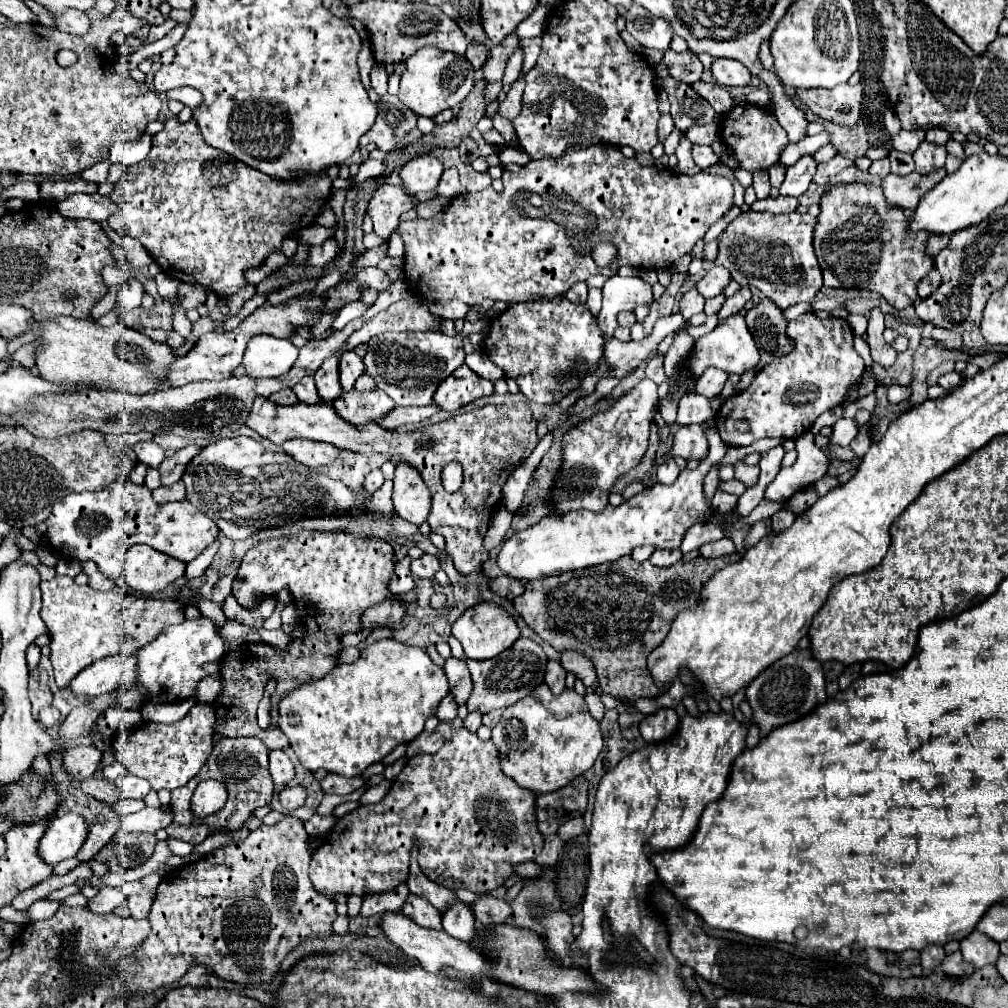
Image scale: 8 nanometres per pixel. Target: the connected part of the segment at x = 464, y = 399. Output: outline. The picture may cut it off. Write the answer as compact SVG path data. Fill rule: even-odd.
M462 365L456 373L452 373L452 377L446 377L446 381L438 385L432 401L440 411L456 411L462 405L492 393L492 381L478 377L468 365Z

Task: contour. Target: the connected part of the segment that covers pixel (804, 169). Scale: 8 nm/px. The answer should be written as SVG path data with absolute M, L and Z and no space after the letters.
M812 155L800 157L794 165L786 169L786 179L780 185L780 195L790 195L790 197L800 197L806 193L812 177L816 173L816 161Z

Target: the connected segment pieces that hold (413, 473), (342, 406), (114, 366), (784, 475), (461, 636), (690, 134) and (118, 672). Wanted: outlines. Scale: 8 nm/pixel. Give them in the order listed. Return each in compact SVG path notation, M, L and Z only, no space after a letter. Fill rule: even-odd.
M400 463L396 467L392 503L394 503L394 511L404 521L414 525L424 523L430 511L430 491L424 485L420 473L406 463Z
M380 389L368 393L348 391L334 401L334 407L346 421L362 425L364 421L376 421L384 417L394 407L394 401Z
M60 315L60 317L50 317L48 321L30 321L28 329L38 329L38 351L36 351L36 367L38 373L46 379L46 381L58 381L58 383L88 383L88 385L96 385L96 387L112 387L112 389L120 389L132 395L142 395L142 393L150 393L156 389L164 389L164 373L168 369L168 365L176 359L174 351L164 345L164 343L154 343L148 337L144 337L142 333L138 333L136 329L124 325L122 321L114 323L112 327L102 327L96 321L88 321L88 319L76 319L76 317L68 317L68 315Z
M804 433L804 437L796 439L796 451L796 463L792 467L782 467L776 479L766 487L766 501L786 501L788 497L792 497L792 493L798 493L800 489L824 477L828 469L828 459L812 443L812 433Z
M482 601L476 603L472 607L468 607L462 617L458 617L452 625L452 635L462 643L464 647L464 655L468 659L492 659L496 655L500 655L504 649L512 647L514 641L520 637L520 629L514 621L514 617L500 605L492 603L492 601Z
M740 103L736 107L732 107L732 111L724 113L720 117L720 123L710 123L707 125L693 125L686 131L686 137L692 143L702 143L702 145L712 145L718 139L718 132L720 137L724 139L724 145L736 155L738 163L742 169L754 173L754 171L768 171L772 165L778 163L782 149L785 149L789 141L787 134L778 125L776 117L764 109L764 107L756 107L750 103ZM696 133L704 133L704 137L696 137Z
M136 653L132 657L106 657L82 669L70 683L78 697L98 697L114 689L128 689L136 681Z

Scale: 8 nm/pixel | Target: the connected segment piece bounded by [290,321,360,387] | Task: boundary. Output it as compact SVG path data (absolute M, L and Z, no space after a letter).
M352 321L348 323L342 331L334 331L332 337L328 339L310 339L302 349L300 349L300 355L296 359L296 365L290 369L290 387L294 387L304 375L310 375L314 373L322 361L330 355L336 355L344 341L348 339L348 335L360 325L360 321Z

